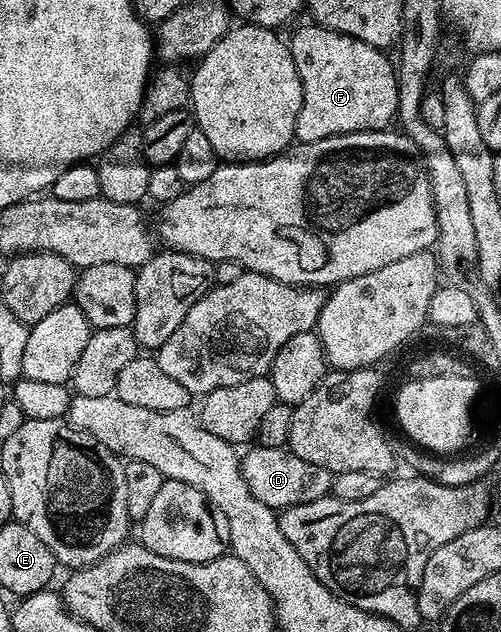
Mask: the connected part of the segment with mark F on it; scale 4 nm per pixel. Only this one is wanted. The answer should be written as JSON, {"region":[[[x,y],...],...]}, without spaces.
{"region":[[[309,26],[300,28],[288,39],[292,61],[296,61],[302,82],[302,104],[296,117],[295,140],[298,143],[311,143],[353,131],[387,130],[398,114],[398,72],[391,56],[389,59],[383,48],[368,45],[356,37],[348,37],[327,27]]]}

